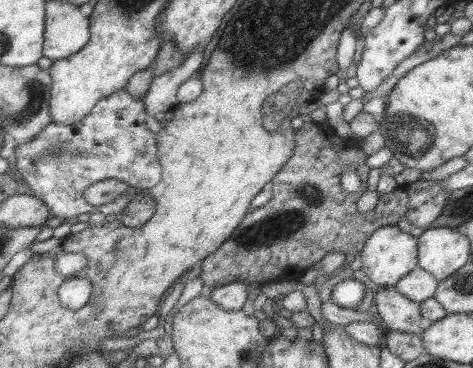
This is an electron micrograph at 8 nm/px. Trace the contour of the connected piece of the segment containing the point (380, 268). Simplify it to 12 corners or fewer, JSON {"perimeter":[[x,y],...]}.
{"perimeter":[[393,226],[373,231],[358,253],[379,287],[418,266],[418,237]]}

